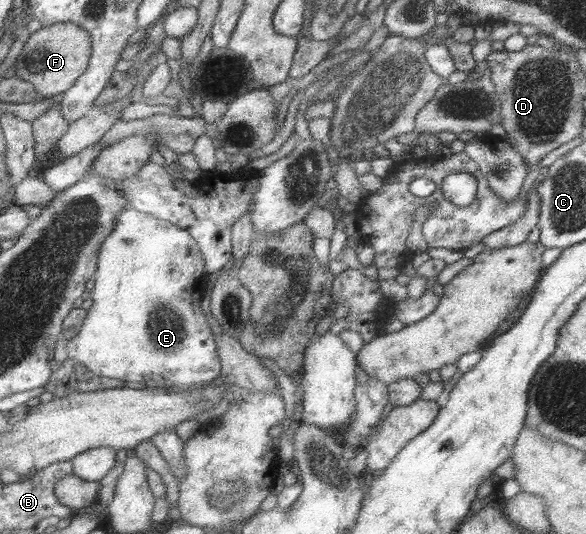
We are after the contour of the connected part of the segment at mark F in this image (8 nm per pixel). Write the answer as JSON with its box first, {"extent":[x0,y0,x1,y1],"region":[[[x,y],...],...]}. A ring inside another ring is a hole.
{"extent":[16,22,94,97],"region":[[[73,22],[42,26],[32,33],[16,58],[18,76],[32,83],[43,97],[63,95],[84,76],[94,51],[92,34]]]}

